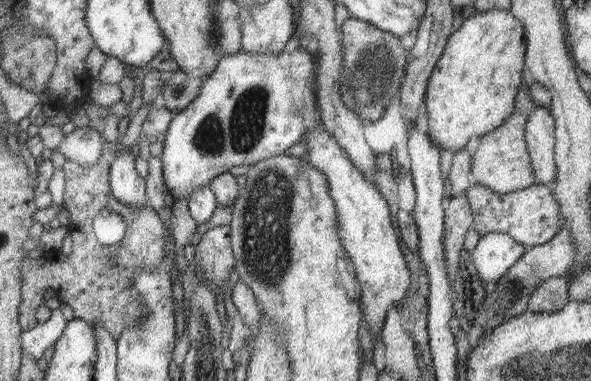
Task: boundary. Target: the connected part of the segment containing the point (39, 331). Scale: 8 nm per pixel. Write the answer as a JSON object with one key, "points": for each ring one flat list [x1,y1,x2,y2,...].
{"points":[[59,309,52,311,51,317,44,322,38,322,36,327,24,330,21,335,21,350,30,354,34,360,42,358,46,349,54,347,60,339,68,321]]}

